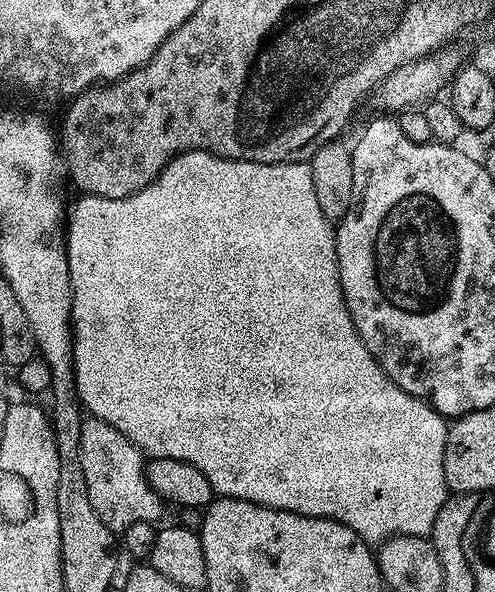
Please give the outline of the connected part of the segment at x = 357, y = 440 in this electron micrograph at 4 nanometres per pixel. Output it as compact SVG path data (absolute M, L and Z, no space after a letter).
M186 151L182 155L175 155L160 174L144 189L132 193L128 197L109 199L99 195L82 195L74 208L69 208L68 222L65 224L66 256L70 270L70 289L72 292L72 326L74 328L74 382L81 406L95 419L102 419L112 425L128 441L132 441L147 456L155 459L175 459L188 461L188 465L196 465L204 477L212 485L215 496L224 499L243 499L252 501L256 505L271 507L277 511L291 511L297 515L320 517L321 519L335 519L348 529L352 529L359 537L371 545L381 545L393 535L420 535L429 536L434 528L436 513L446 503L448 488L444 477L444 453L446 452L446 432L448 423L439 415L429 403L414 399L386 376L382 366L372 357L372 353L362 344L362 337L354 327L349 309L342 296L342 286L338 276L338 258L334 244L335 228L331 220L320 213L320 204L316 201L316 189L312 185L312 169L309 162L304 163L249 163L243 159L222 159L207 151Z

